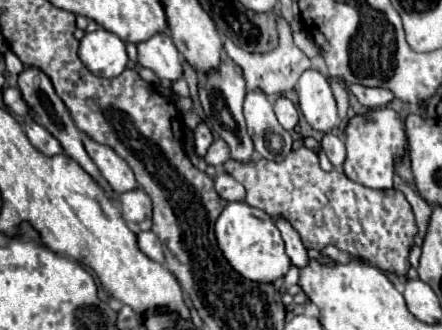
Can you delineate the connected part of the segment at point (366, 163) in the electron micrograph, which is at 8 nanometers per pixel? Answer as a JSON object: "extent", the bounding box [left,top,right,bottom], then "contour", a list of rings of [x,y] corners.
{"extent":[343,108,407,188],"contour":[[[373,108],[365,114],[355,114],[347,120],[345,126],[345,146],[347,146],[347,158],[343,164],[345,176],[351,180],[357,180],[359,184],[365,184],[369,188],[393,188],[393,174],[395,174],[395,160],[405,156],[405,144],[407,134],[403,128],[403,122],[399,114],[389,108]]]}

